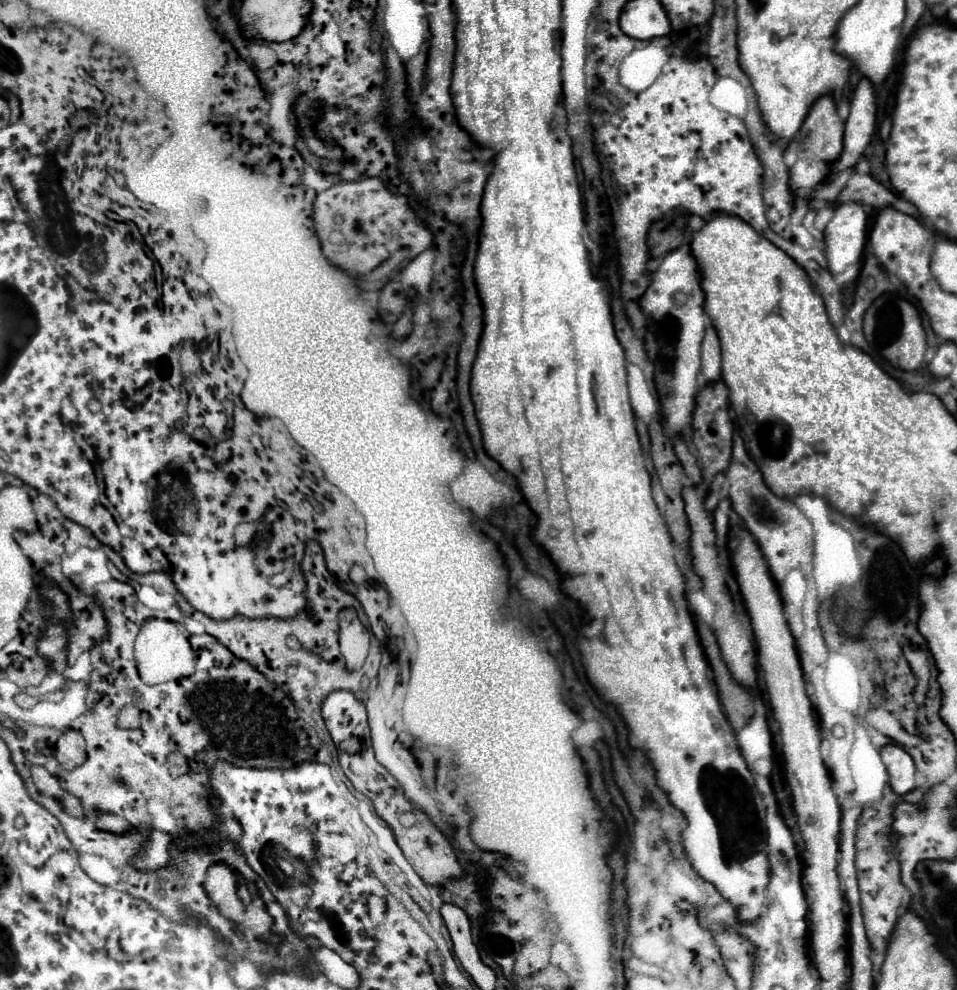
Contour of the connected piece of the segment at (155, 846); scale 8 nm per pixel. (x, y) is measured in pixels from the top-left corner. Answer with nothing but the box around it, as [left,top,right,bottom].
[136,828,174,870]

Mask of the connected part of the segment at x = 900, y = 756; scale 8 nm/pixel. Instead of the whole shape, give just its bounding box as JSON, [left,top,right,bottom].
[880,744,916,794]

